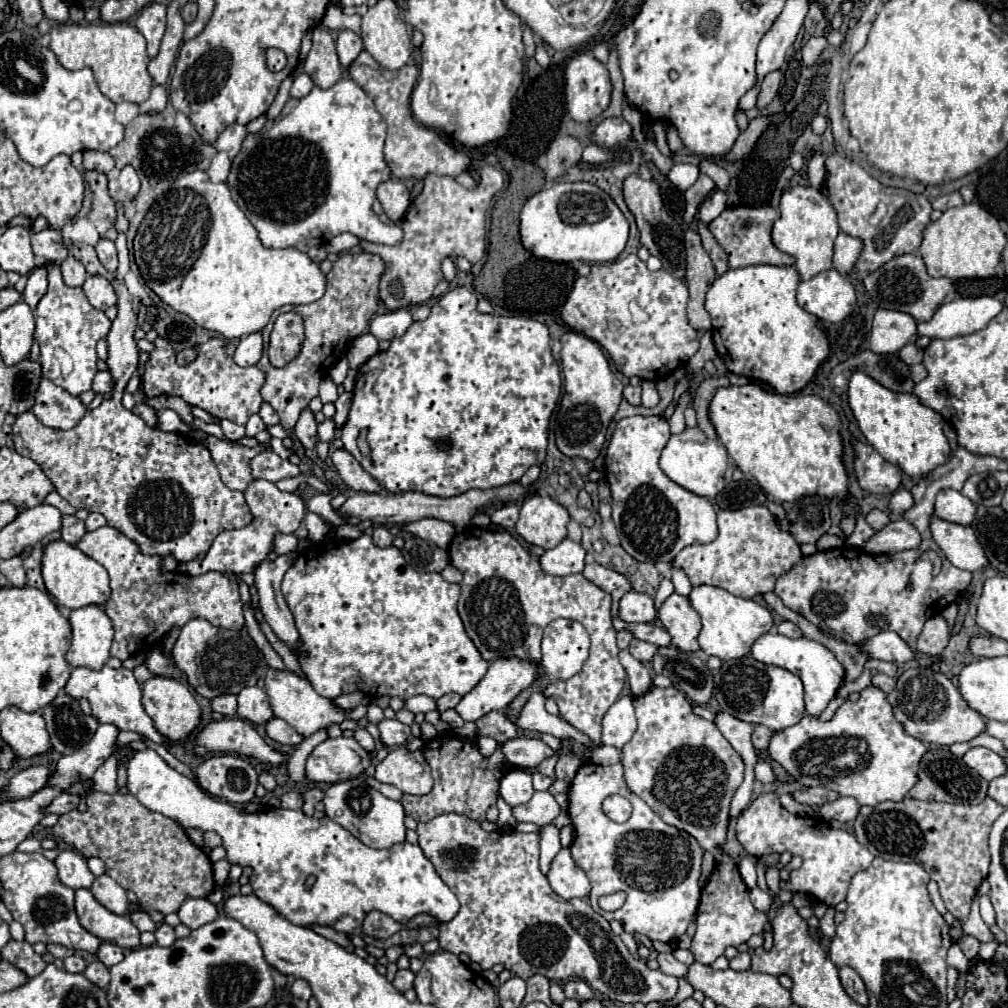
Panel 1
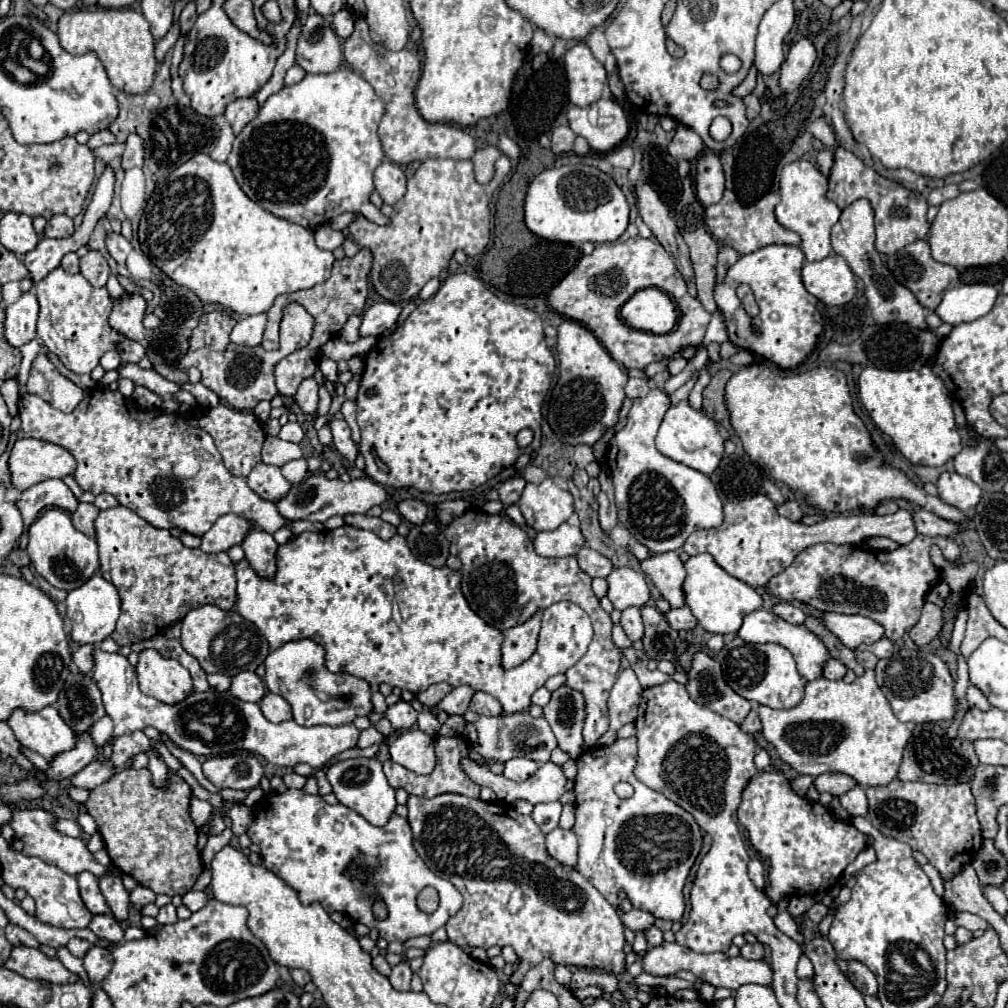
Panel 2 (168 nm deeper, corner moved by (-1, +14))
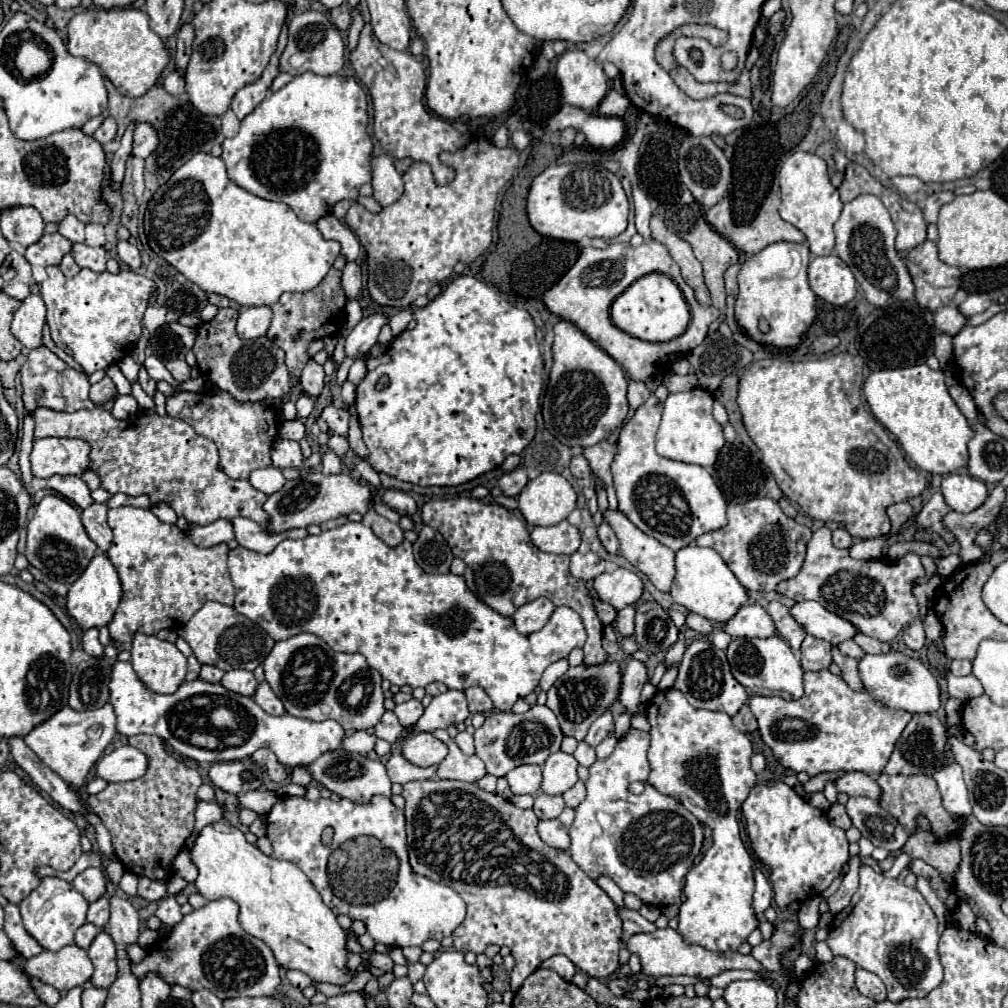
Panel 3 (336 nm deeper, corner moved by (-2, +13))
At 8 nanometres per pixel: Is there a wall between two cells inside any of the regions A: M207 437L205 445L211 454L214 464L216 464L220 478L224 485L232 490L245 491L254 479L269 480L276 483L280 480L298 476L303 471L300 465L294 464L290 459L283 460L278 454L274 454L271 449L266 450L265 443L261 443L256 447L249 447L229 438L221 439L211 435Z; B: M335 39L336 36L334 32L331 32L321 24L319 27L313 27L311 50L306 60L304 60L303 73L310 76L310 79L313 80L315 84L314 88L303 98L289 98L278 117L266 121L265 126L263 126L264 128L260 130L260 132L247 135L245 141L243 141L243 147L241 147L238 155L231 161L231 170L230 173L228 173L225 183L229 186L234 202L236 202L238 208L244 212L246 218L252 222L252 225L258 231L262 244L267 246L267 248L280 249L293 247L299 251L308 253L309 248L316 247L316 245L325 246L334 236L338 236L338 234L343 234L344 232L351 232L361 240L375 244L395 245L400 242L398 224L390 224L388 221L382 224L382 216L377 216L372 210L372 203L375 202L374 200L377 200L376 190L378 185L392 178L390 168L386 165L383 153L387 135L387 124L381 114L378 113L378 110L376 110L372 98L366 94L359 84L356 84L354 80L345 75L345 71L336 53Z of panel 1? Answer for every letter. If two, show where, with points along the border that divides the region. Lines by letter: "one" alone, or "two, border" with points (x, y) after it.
A: two, border (265, 449), (262, 449), (249, 462), (251, 474), (255, 478)
B: two, border (344, 75), (329, 87), (315, 86)

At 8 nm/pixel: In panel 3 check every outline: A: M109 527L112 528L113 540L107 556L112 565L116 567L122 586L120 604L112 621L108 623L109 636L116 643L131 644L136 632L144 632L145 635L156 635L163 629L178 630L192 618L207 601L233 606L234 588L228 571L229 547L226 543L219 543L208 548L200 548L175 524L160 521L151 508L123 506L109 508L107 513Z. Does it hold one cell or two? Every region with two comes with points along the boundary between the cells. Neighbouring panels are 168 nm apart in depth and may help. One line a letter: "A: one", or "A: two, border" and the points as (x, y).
A: one

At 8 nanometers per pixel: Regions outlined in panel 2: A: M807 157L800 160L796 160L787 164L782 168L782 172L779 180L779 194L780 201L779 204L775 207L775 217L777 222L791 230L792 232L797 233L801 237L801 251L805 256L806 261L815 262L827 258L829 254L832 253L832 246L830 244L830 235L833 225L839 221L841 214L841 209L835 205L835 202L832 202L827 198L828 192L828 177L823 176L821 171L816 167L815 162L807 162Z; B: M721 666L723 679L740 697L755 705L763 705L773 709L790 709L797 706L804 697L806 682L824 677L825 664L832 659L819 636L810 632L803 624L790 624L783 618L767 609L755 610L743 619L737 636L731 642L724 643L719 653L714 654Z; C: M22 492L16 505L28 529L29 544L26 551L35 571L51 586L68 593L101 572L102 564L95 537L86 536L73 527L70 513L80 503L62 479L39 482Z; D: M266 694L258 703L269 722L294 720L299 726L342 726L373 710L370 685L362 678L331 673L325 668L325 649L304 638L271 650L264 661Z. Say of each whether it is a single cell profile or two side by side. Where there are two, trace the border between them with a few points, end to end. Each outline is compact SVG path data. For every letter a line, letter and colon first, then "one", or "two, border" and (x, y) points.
A: one
B: two, border (737, 636), (751, 643), (778, 643), (782, 645), (790, 653), (798, 673), (806, 681)
C: two, border (69, 513), (58, 507), (46, 508), (35, 521), (26, 527)
D: two, border (266, 691), (280, 695), (288, 703), (292, 712), (292, 719)

